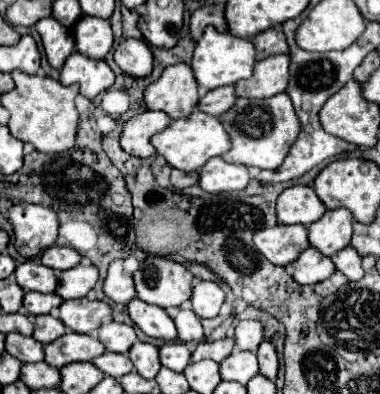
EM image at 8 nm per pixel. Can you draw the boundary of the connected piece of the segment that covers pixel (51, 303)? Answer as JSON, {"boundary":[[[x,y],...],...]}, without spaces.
{"boundary":[[[26,292],[24,294],[24,308],[32,316],[52,314],[62,304],[62,298],[56,294],[40,294],[40,292]]]}

